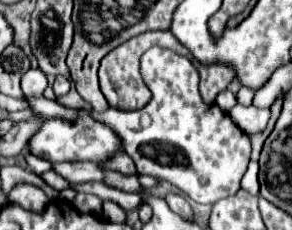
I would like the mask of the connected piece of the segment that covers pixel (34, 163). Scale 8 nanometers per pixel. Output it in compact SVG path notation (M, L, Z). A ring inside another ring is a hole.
M25 150L25 160L27 160L27 164L29 164L29 168L37 174L37 176L41 176L43 172L49 172L49 170L53 170L53 166L51 166L51 162L45 162L45 160L41 160L41 158L33 158L27 150Z

